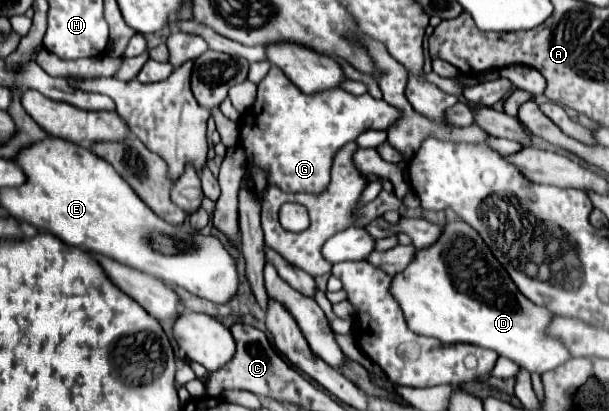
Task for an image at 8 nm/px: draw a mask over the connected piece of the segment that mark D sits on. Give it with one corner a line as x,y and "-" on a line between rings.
465,222
447,224
433,248
417,252
417,260
393,278
391,292
397,296
405,320
415,334
489,348
537,374
555,370
571,360
567,346
547,332
555,314
525,298
505,268
501,282
501,264

